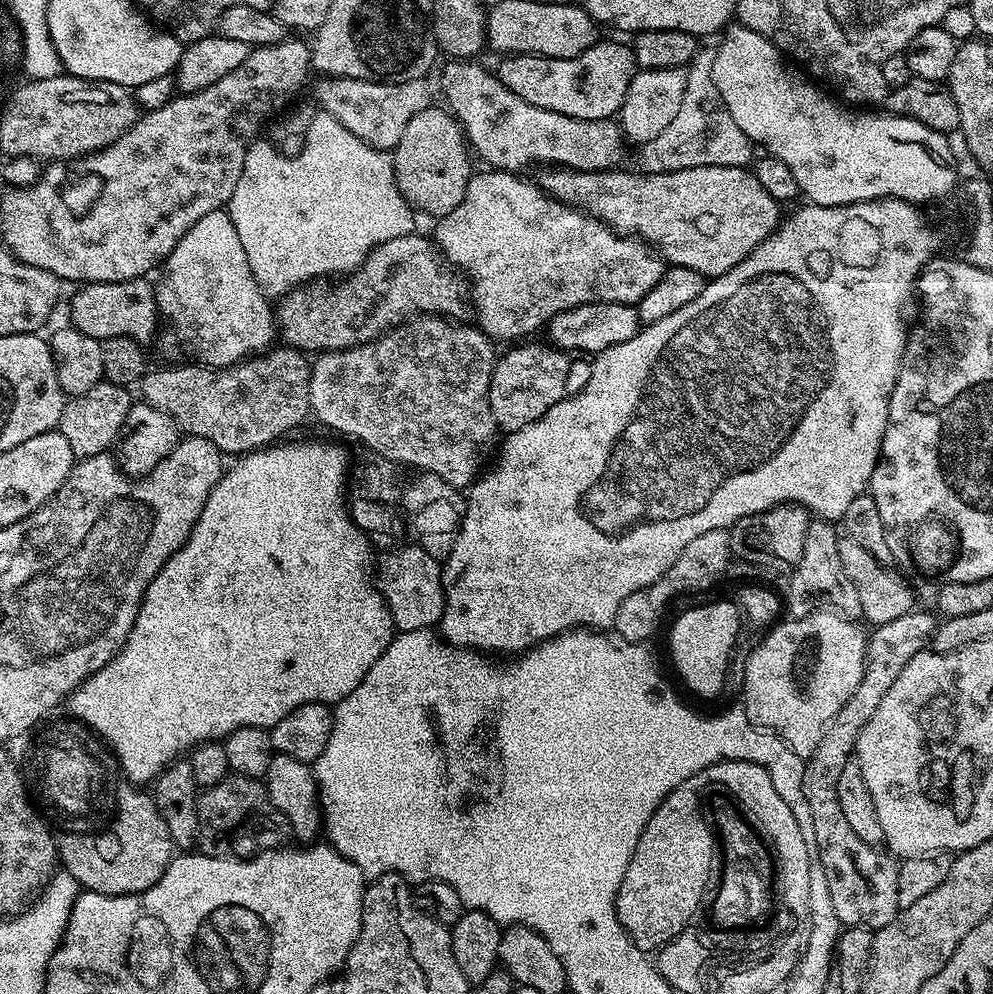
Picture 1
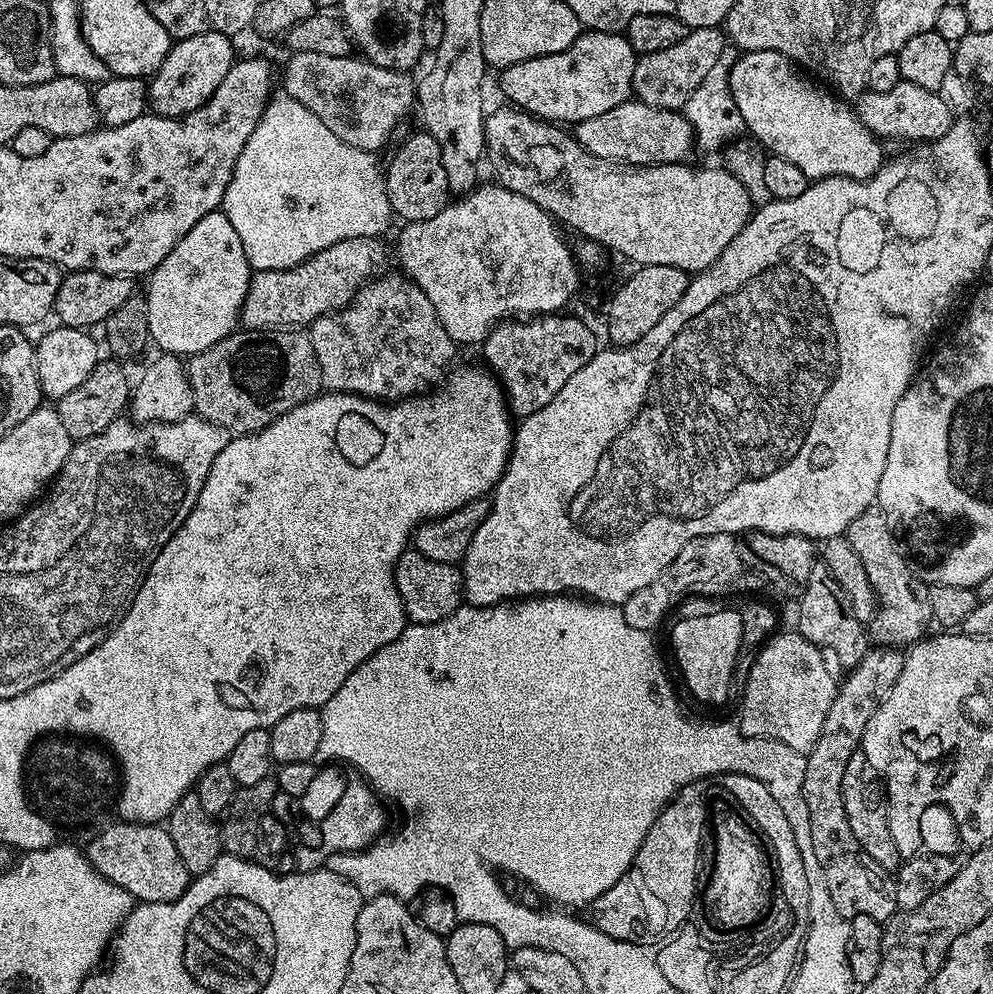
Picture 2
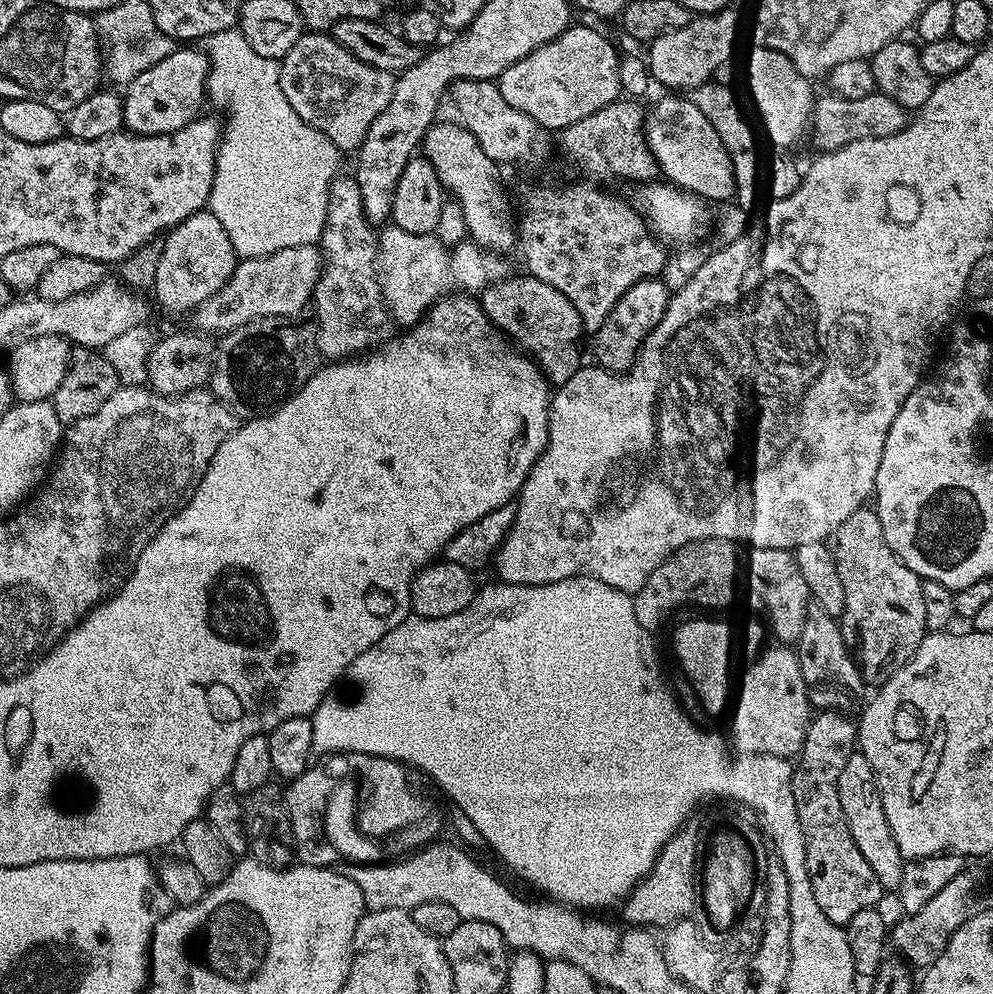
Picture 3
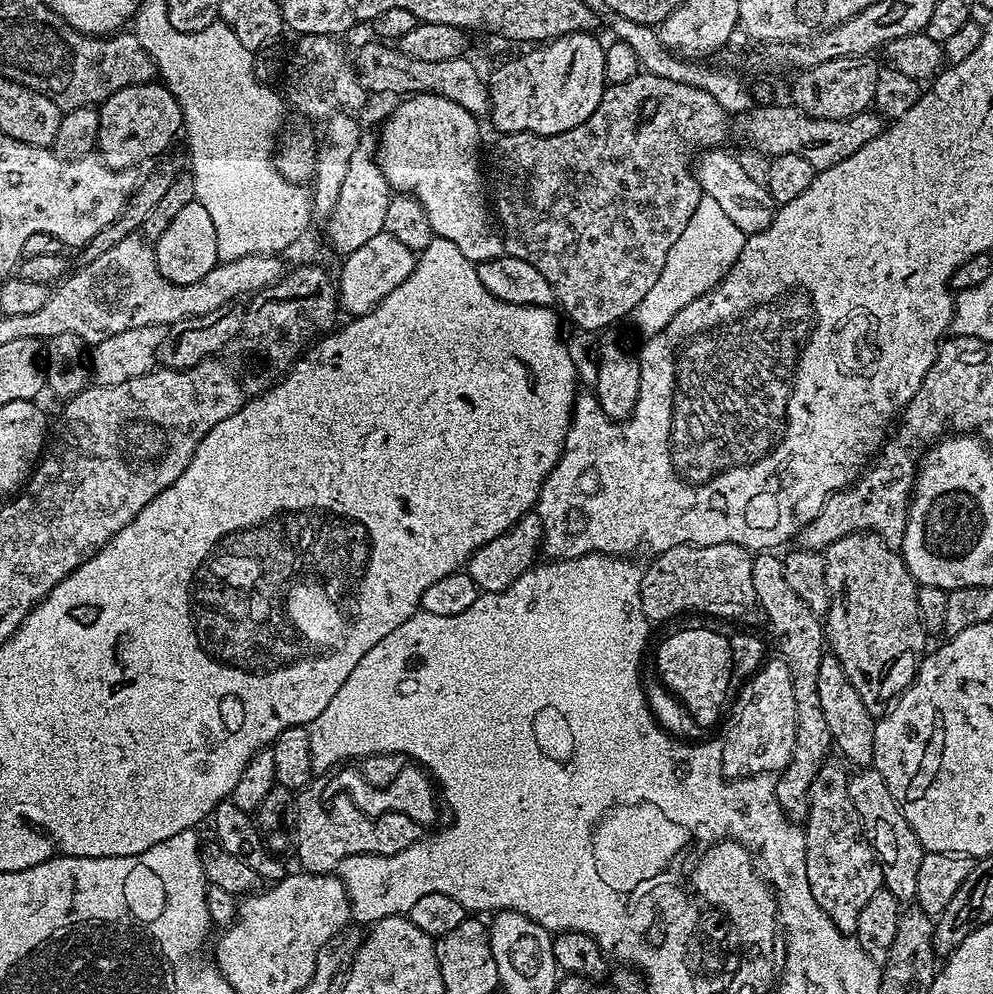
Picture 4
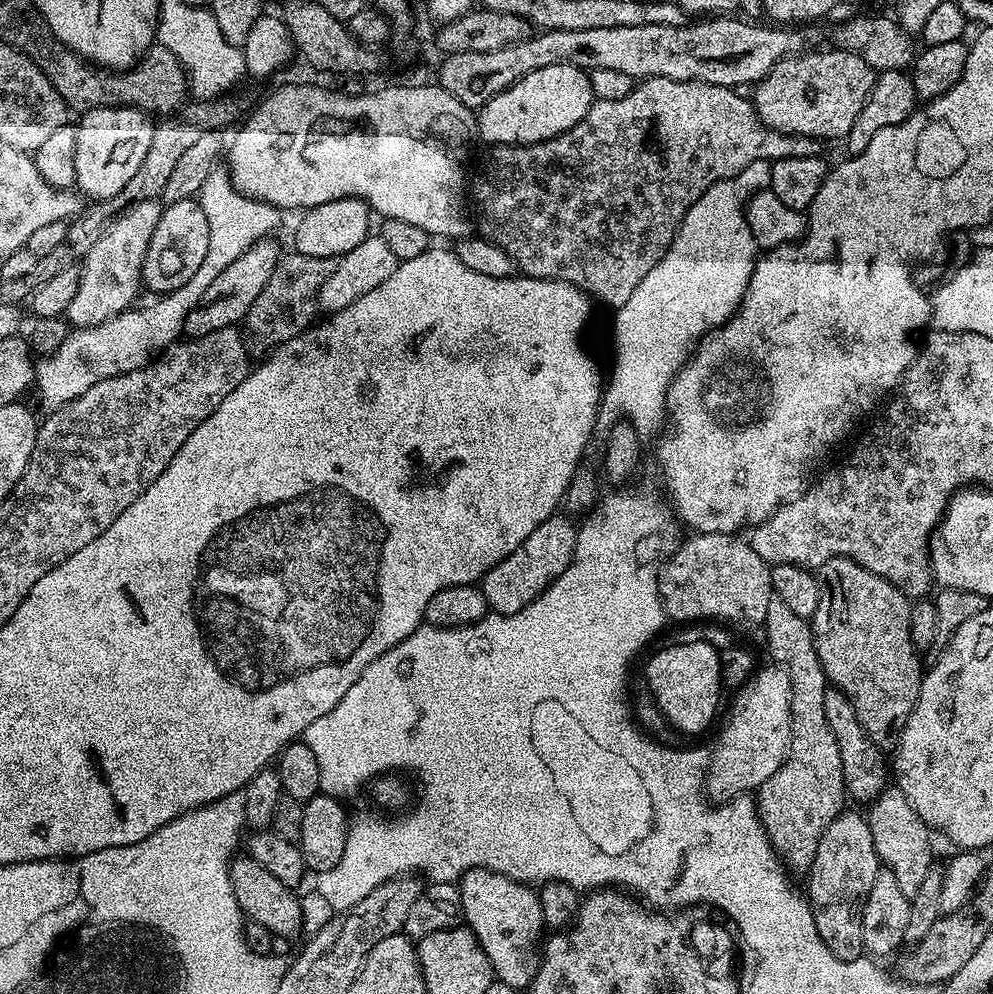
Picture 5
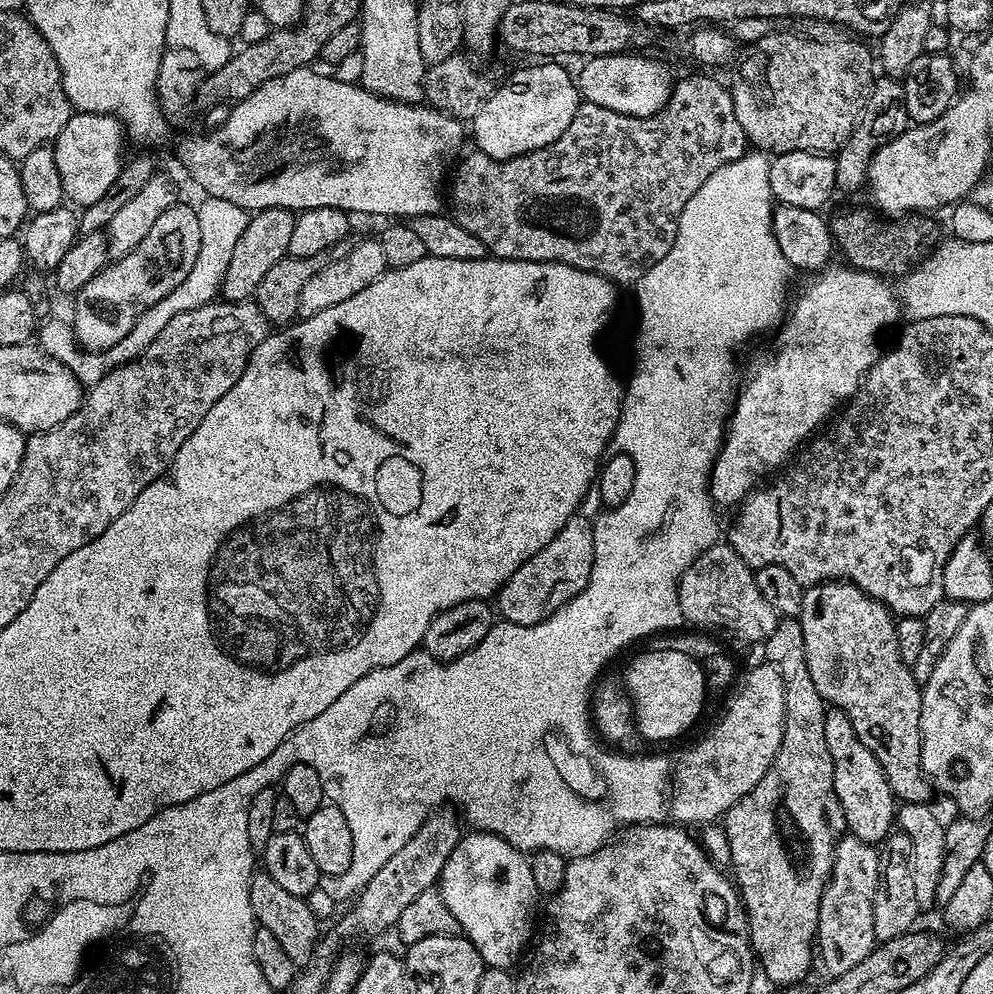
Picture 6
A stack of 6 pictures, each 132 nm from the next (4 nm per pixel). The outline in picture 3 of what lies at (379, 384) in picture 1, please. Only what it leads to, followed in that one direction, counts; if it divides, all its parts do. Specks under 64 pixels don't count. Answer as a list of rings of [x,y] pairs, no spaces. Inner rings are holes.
[[[332,181],[328,188],[326,220],[318,241],[322,267],[316,289],[312,292],[314,308],[316,304],[314,347],[325,361],[359,357],[393,335],[394,321],[380,295],[376,270],[377,239],[377,229],[364,215],[356,182]]]

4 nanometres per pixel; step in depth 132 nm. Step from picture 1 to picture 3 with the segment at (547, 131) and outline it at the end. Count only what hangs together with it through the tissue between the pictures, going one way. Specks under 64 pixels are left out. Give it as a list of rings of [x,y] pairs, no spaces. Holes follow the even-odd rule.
[[[664,94],[652,109],[649,107],[644,118],[644,140],[665,181],[704,202],[728,202],[733,199],[731,161],[722,140],[718,138],[710,120],[690,99],[680,94]]]

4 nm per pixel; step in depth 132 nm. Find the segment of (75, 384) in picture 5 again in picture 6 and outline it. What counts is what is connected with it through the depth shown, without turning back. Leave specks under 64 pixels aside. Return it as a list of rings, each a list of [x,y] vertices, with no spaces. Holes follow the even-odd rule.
[[[204,196],[198,204],[196,213],[198,214],[198,258],[194,258],[194,266],[190,266],[190,274],[162,298],[162,302],[154,302],[140,317],[138,322],[134,322],[134,330],[122,338],[114,346],[110,346],[101,352],[90,352],[81,348],[76,340],[76,333],[73,325],[64,320],[52,320],[49,324],[41,323],[38,328],[38,344],[46,354],[50,354],[58,362],[64,364],[79,378],[81,385],[91,386],[101,380],[105,374],[112,372],[122,364],[129,364],[131,360],[137,360],[162,334],[162,330],[170,323],[170,318],[176,314],[186,314],[186,310],[198,310],[198,306],[206,306],[215,301],[220,296],[222,278],[226,274],[226,266],[230,266],[230,254],[234,254],[234,246],[238,246],[238,238],[242,238],[242,230],[246,230],[250,216],[247,211],[234,202],[226,202],[222,198]]]

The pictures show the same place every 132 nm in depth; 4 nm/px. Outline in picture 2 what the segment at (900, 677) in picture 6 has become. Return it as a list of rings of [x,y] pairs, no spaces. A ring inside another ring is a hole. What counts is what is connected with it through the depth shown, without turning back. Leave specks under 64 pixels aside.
[[[878,506],[867,508],[850,522],[846,535],[858,558],[862,558],[866,578],[870,578],[870,586],[876,595],[878,607],[876,617],[870,621],[871,639],[880,646],[911,646],[925,639],[928,624],[933,623],[929,585],[916,577],[892,532],[891,519]]]

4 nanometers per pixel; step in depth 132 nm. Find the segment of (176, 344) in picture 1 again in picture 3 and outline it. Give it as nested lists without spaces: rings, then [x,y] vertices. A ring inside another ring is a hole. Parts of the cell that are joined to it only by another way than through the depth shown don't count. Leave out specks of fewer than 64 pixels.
[[[207,210],[195,212],[190,218],[186,218],[176,228],[171,229],[163,237],[164,249],[162,258],[158,262],[158,274],[154,285],[156,300],[168,312],[188,312],[200,307],[202,302],[206,302],[222,286],[228,283],[230,274],[236,268],[238,257],[234,246],[230,246],[230,238],[226,235],[226,229],[214,214]]]

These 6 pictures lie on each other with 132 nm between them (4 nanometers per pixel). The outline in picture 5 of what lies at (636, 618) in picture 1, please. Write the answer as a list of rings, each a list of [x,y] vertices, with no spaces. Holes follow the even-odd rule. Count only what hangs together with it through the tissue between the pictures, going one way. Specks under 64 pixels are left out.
[[[701,532],[677,547],[660,574],[660,597],[671,619],[745,620],[763,625],[774,598],[772,569],[747,539],[740,538],[730,532]]]

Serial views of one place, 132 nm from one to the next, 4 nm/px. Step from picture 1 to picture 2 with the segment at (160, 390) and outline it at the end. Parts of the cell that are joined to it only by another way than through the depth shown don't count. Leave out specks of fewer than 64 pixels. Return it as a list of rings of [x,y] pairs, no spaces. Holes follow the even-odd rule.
[[[254,328],[237,330],[222,338],[208,352],[199,352],[186,364],[194,394],[195,415],[225,428],[229,434],[260,432],[282,414],[294,410],[321,391],[318,358],[314,358],[311,335],[304,330],[286,328]]]

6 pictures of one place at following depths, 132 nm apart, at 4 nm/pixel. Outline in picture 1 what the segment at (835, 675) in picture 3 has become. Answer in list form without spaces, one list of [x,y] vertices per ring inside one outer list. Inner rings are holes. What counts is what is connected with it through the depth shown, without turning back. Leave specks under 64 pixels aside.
[[[813,519],[806,530],[806,542],[802,545],[802,558],[791,569],[792,577],[788,580],[788,600],[786,596],[786,612],[791,619],[797,620],[808,616],[811,612],[835,610],[850,620],[859,621],[862,617],[862,606],[858,602],[858,594],[850,582],[846,570],[842,570],[842,562],[838,559],[838,542],[841,533],[836,532],[835,523]]]

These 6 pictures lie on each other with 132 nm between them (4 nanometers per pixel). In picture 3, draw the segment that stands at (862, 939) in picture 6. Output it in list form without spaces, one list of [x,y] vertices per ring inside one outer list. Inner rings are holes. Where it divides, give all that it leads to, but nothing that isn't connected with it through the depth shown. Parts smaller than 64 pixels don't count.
[[[836,710],[813,715],[808,723],[804,747],[798,753],[798,771],[794,776],[798,816],[808,847],[808,873],[822,910],[841,926],[849,924],[858,910],[877,907],[881,903],[880,895],[886,892],[880,885],[878,874],[874,874],[870,862],[866,862],[862,850],[858,850],[858,842],[854,842],[842,810],[842,798],[838,796],[838,776],[842,774],[842,766],[846,766],[858,748],[858,724],[848,716],[851,715]]]

